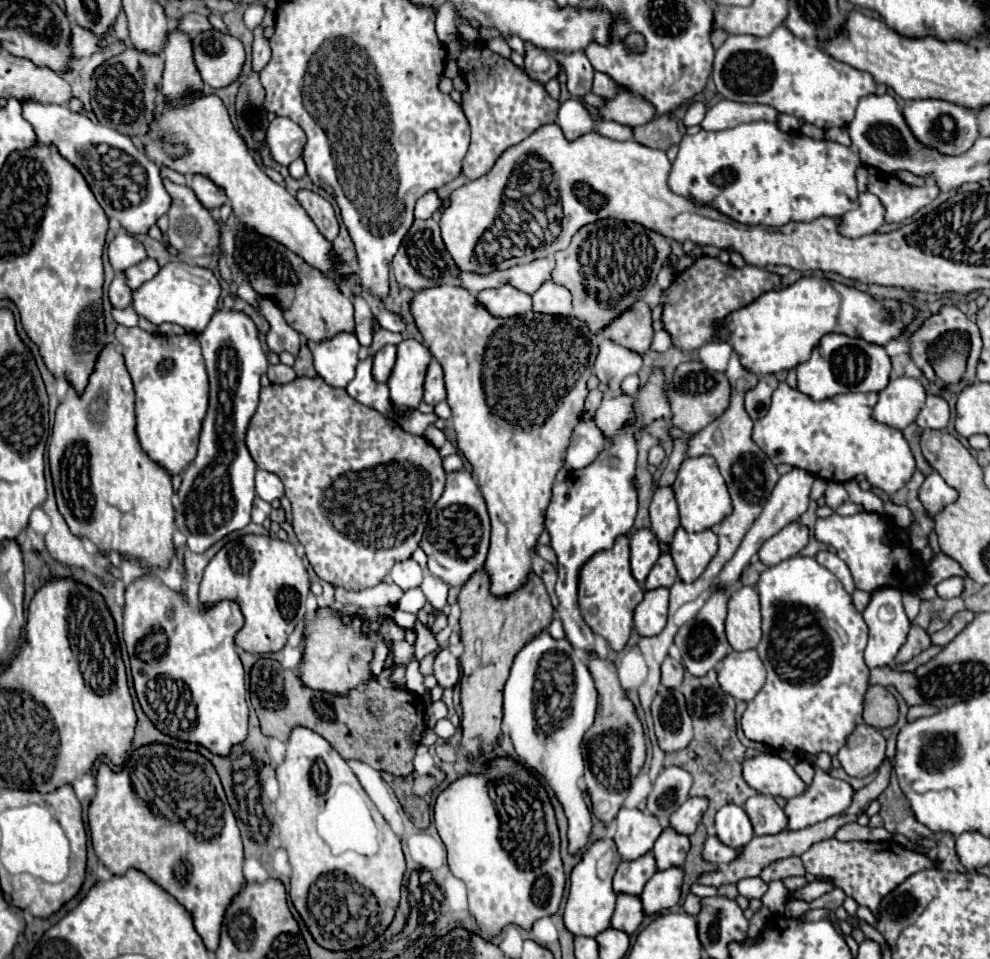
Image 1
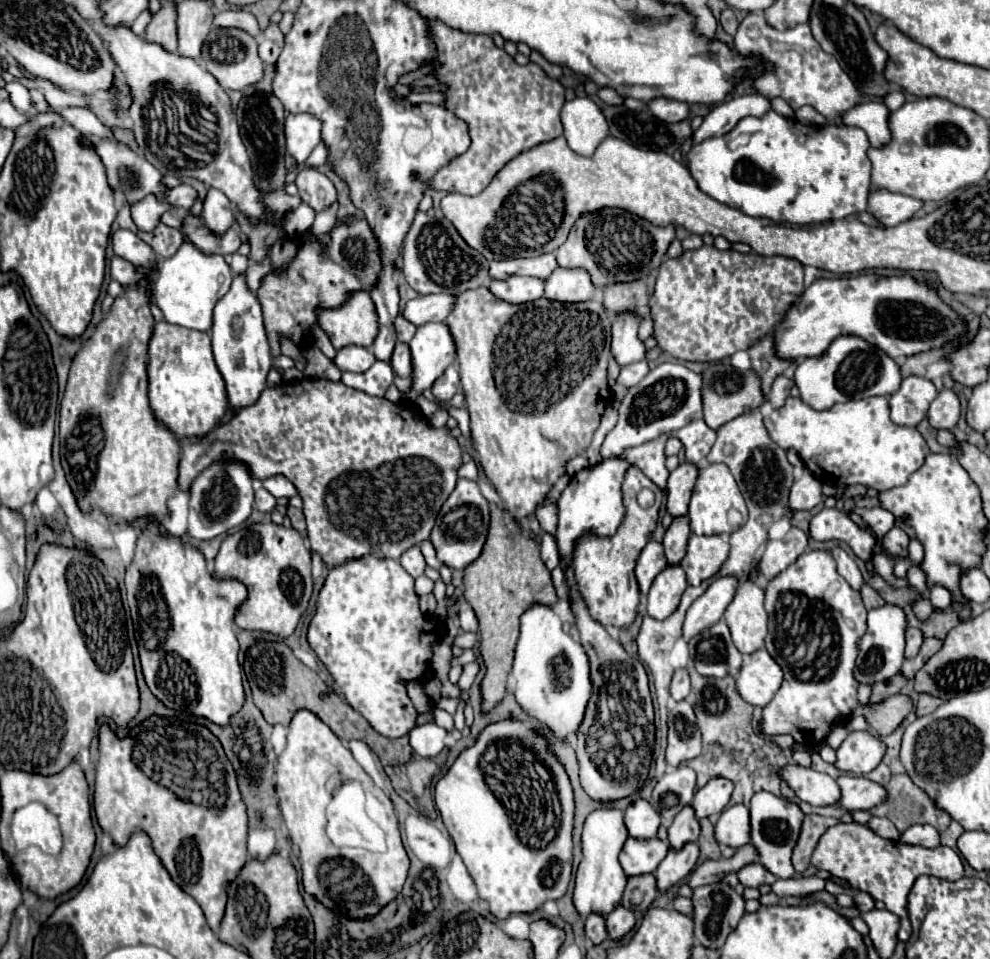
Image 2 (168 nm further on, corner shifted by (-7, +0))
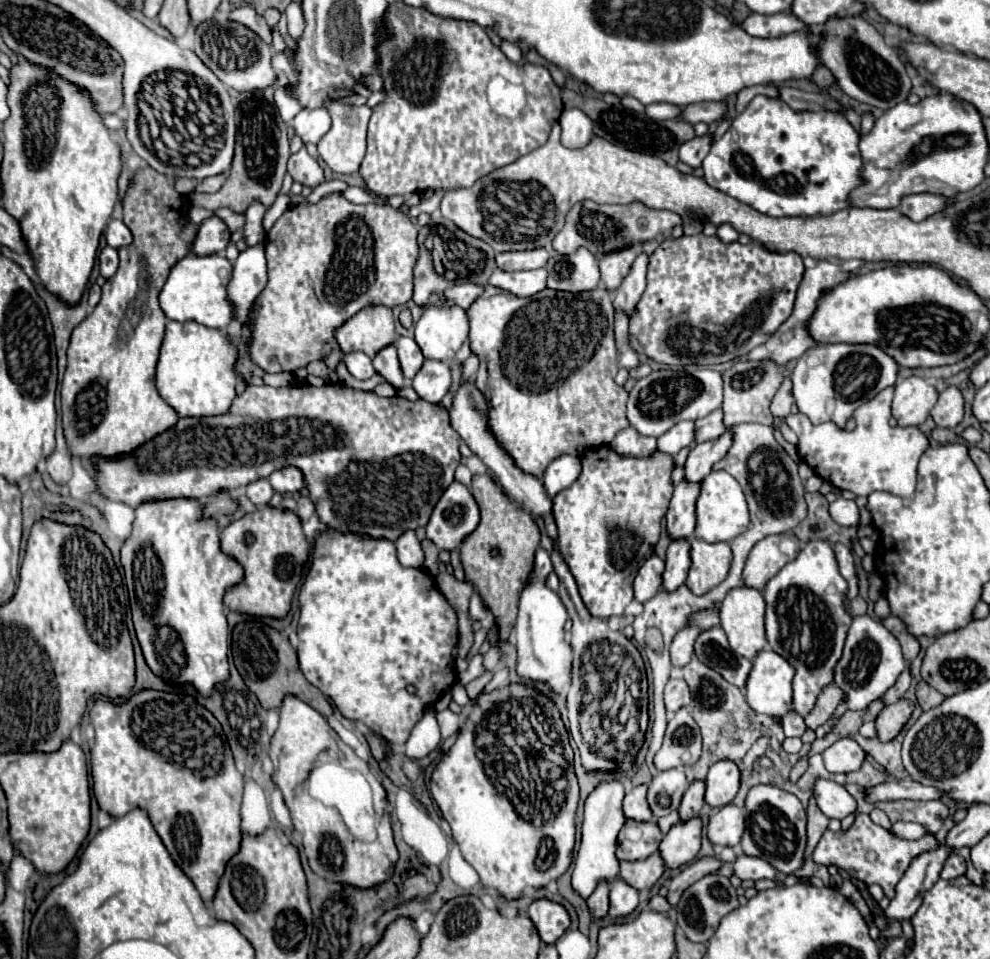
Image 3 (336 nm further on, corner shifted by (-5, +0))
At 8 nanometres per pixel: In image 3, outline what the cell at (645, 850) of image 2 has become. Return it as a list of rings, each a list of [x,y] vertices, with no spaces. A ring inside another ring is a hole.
[[[627,820],[617,836],[617,858],[619,860],[643,860],[657,852],[663,834],[655,822],[633,822]]]

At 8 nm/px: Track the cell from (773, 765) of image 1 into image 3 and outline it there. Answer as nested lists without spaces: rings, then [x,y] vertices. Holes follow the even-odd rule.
[[[817,780],[813,788],[813,796],[821,808],[821,812],[829,818],[843,820],[849,814],[857,812],[855,798],[841,786],[831,780]]]

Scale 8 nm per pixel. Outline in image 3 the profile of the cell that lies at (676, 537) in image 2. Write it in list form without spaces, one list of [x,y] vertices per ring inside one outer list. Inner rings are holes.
[[[681,480],[675,486],[669,512],[667,512],[667,532],[671,538],[691,538],[695,528],[695,502],[701,484]]]

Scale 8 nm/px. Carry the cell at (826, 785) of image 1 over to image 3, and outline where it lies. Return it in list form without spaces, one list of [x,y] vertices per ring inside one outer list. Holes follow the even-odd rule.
[[[913,778],[903,780],[887,780],[883,784],[877,784],[873,788],[867,788],[867,800],[879,802],[879,800],[939,800],[945,796],[943,790],[937,790],[935,786],[925,786]]]

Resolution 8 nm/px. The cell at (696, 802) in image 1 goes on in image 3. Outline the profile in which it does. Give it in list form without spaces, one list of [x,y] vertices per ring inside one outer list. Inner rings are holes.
[[[729,760],[715,762],[709,768],[705,782],[707,782],[705,802],[709,806],[721,808],[729,804],[739,790],[739,768],[735,762],[729,762]]]

